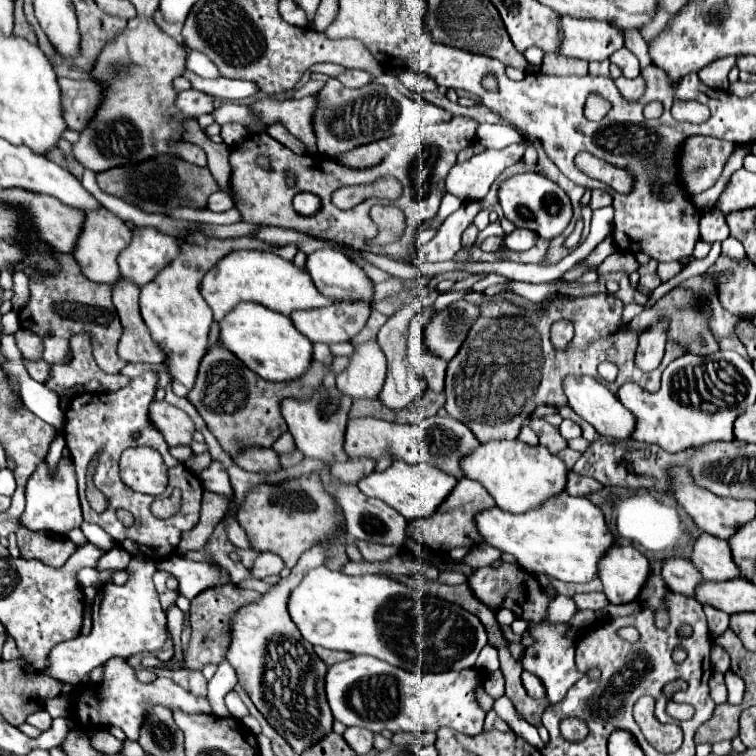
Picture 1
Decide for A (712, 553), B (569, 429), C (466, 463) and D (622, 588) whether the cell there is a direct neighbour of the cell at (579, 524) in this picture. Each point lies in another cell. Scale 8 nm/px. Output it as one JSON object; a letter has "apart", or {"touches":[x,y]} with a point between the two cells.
{"A":"apart","B":"apart","C":{"touches":[529,508]},"D":{"touches":[600,557]}}

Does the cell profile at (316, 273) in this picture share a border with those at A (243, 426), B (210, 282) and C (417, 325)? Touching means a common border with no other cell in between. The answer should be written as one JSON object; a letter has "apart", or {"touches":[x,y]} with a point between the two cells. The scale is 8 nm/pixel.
{"A":"apart","B":{"touches":[315,285]},"C":"apart"}

